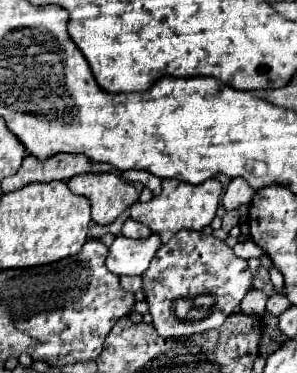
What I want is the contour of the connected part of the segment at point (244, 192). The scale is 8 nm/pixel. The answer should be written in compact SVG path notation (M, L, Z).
M235 177L235 179L231 179L231 183L223 195L223 205L225 205L225 209L237 209L239 205L249 203L253 193L255 191L249 187L249 183L245 179Z

